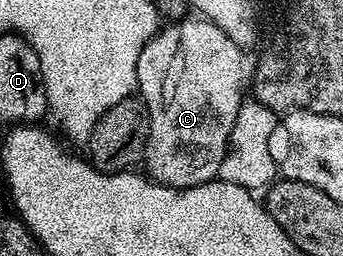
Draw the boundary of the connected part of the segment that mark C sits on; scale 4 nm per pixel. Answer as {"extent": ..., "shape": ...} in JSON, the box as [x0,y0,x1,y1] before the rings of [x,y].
{"extent":[137,16,241,190],"shape":[[[202,16],[192,18],[194,22],[190,18],[164,25],[137,60],[141,97],[151,110],[149,148],[143,154],[146,173],[150,181],[178,190],[188,190],[218,175],[241,105],[240,47],[232,46],[217,24]]]}

